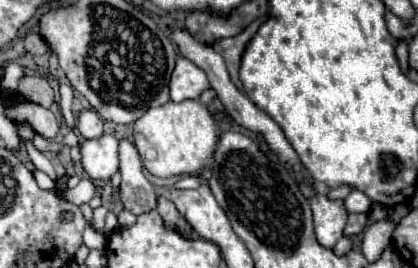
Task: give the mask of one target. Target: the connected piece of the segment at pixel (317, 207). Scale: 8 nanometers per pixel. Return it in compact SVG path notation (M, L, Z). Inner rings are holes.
M314 193L310 199L310 207L314 213L314 233L322 247L332 249L336 241L342 237L346 225L346 209L342 201L330 201L322 193Z

